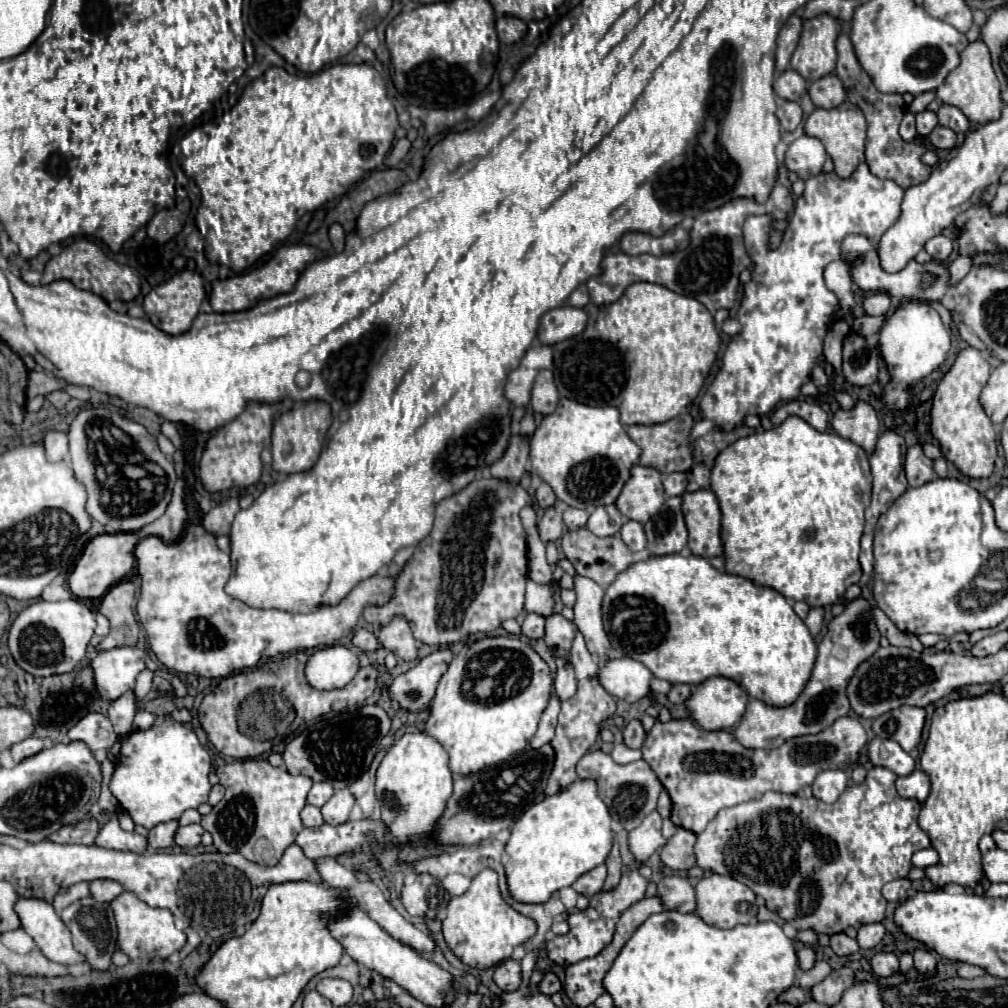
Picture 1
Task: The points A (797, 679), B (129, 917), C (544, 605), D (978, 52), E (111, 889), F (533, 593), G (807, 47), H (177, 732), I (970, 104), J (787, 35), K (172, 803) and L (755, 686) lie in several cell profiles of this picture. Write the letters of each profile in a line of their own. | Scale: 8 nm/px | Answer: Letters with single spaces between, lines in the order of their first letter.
A L
B
C F
D I
E
G
H K
J

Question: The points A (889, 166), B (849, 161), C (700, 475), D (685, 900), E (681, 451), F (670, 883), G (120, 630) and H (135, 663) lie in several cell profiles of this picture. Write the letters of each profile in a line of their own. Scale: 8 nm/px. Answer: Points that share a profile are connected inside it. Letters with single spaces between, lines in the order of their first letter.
A
B
C
D F
E
G
H

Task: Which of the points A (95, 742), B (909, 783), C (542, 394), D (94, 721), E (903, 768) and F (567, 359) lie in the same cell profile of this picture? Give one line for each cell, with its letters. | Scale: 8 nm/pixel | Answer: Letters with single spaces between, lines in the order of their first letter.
A D
B
C
E
F

